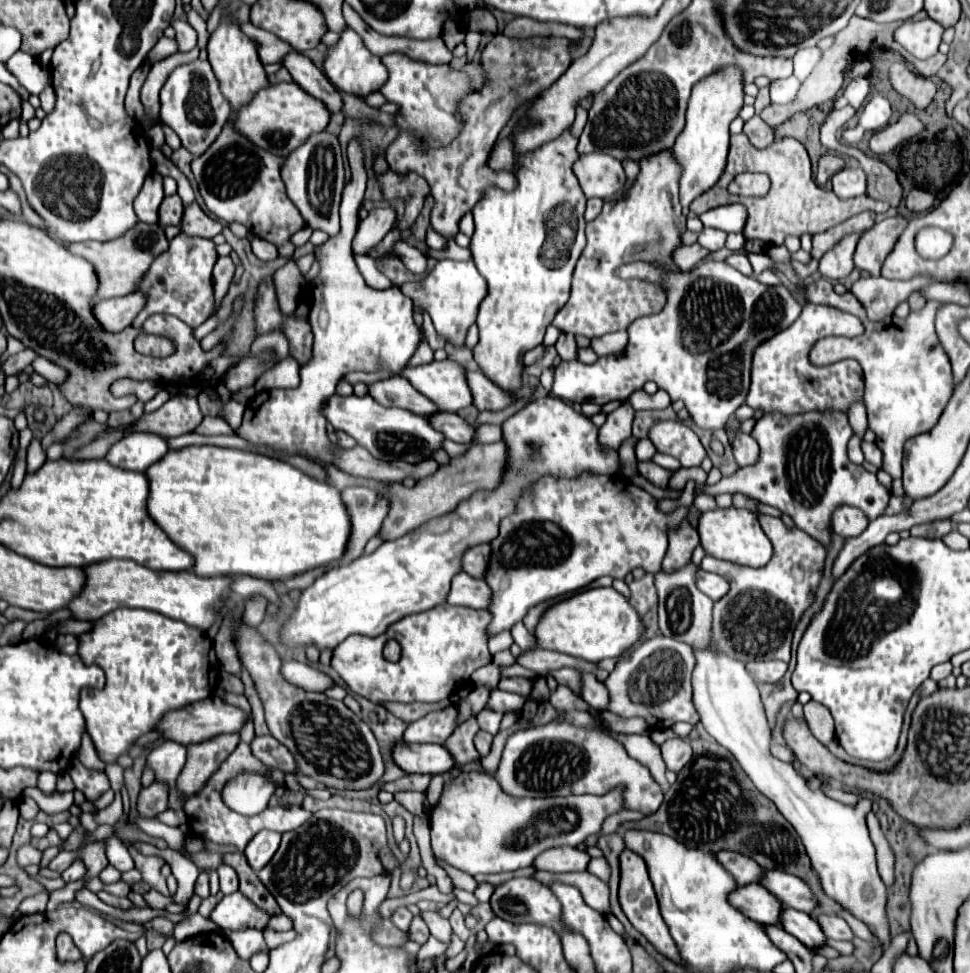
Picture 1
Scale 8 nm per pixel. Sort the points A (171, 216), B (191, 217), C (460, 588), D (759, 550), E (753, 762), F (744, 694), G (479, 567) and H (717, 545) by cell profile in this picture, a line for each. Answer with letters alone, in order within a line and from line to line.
A
B
C
D H
E F
G

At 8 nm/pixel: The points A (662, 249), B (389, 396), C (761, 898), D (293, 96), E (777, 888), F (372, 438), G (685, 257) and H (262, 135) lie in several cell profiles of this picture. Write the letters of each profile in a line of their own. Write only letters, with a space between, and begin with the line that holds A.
A
B
C
D H
E
F
G

